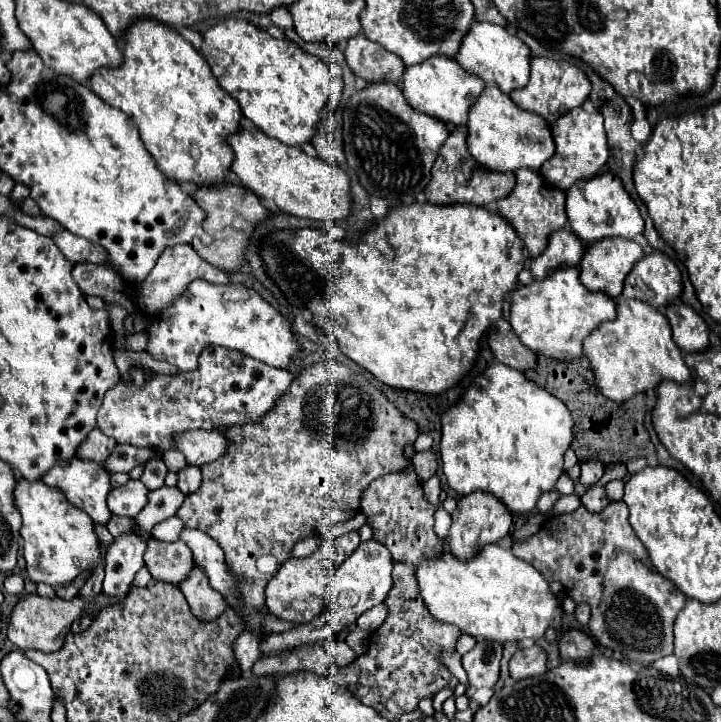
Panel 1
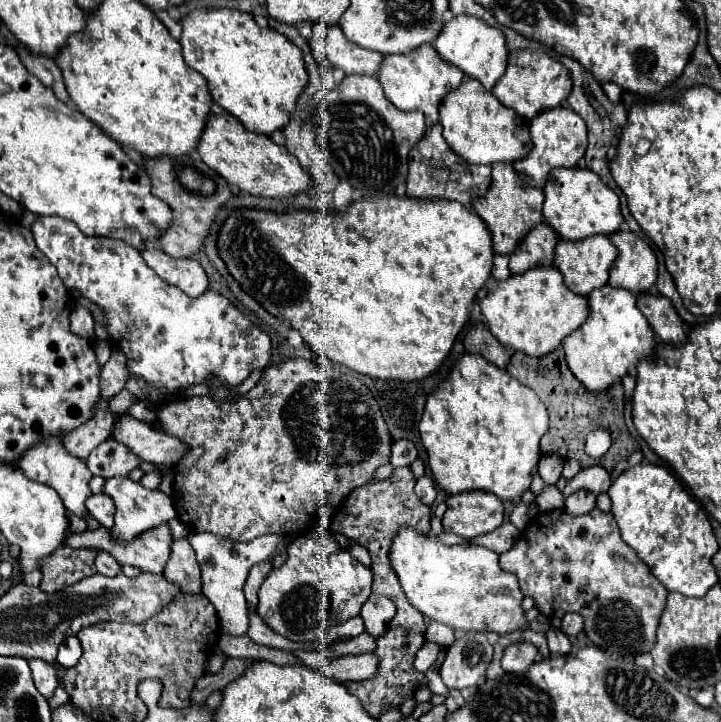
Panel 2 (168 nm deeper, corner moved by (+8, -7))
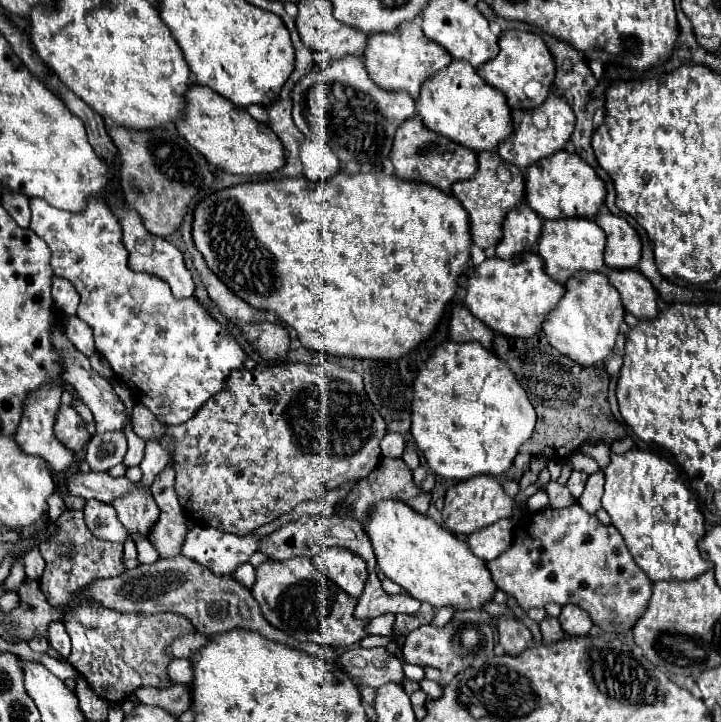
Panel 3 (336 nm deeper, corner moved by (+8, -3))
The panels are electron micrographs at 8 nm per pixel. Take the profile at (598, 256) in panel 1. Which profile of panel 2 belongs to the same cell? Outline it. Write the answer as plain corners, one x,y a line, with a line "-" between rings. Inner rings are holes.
586,237
586,241
560,241
554,257
554,267
564,275
564,283
578,295
588,295
592,289
608,283
608,271
618,257
618,249
608,237

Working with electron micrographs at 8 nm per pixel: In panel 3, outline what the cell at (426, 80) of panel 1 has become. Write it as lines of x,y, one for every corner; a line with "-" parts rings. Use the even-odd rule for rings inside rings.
406,23
398,33
374,33
374,37
368,37
364,63
370,73
370,79
382,89
406,91
410,93
410,97
418,99
422,85
438,71
446,69
452,63
452,57
438,43
426,39
418,23

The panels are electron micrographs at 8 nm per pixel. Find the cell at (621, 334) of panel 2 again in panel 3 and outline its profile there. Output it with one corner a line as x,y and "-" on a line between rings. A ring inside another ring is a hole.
578,273
566,283
566,295
558,307
544,321
544,333
562,355
570,357
582,367
600,365
606,357
612,355
620,327
624,323
626,309
622,305
618,289
614,289
604,273

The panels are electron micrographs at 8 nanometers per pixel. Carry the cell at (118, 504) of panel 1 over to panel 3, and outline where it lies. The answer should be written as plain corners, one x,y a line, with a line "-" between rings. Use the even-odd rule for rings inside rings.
88,499
84,507
84,521
98,539
116,541
116,543
124,543
128,539
126,529
122,529
122,525
118,523
112,505

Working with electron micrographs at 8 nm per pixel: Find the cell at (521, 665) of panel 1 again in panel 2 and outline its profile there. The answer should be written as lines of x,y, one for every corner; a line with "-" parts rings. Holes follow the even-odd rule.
528,641
512,643
504,649
502,669
508,671
508,673
526,671
536,661
536,655
538,655
538,649
532,643
528,643

